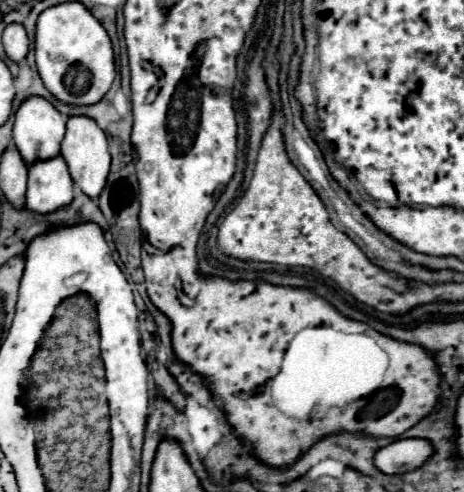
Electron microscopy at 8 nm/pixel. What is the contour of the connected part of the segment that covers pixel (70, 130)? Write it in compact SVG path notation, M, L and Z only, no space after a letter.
M71 117L67 121L67 133L61 145L61 155L69 167L73 183L91 199L97 199L105 187L107 175L109 175L109 163L111 155L107 149L107 137L99 129L99 125L89 117Z

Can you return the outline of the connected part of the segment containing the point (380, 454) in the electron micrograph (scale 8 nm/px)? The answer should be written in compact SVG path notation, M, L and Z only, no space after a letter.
M397 439L375 453L375 467L381 473L395 475L417 469L431 457L431 445L419 439Z

